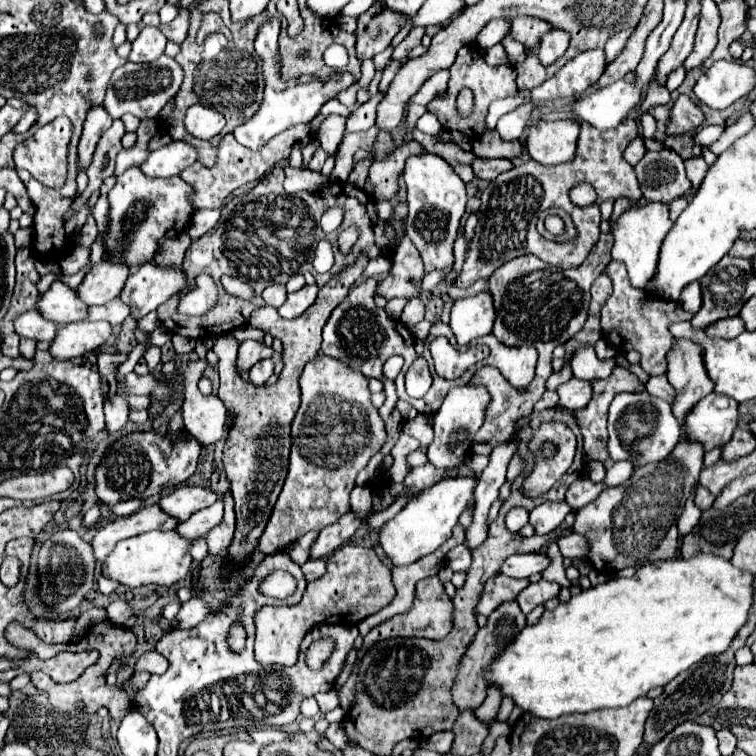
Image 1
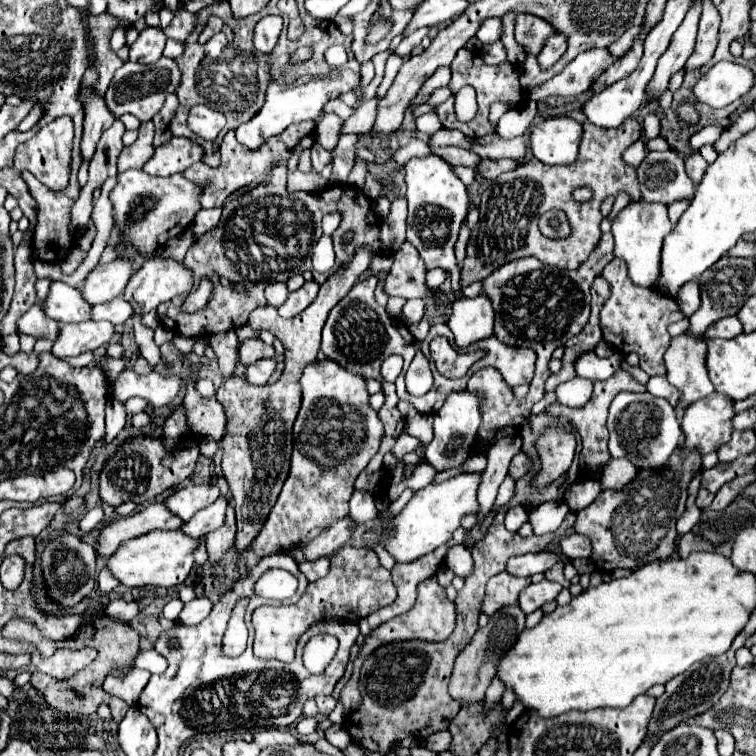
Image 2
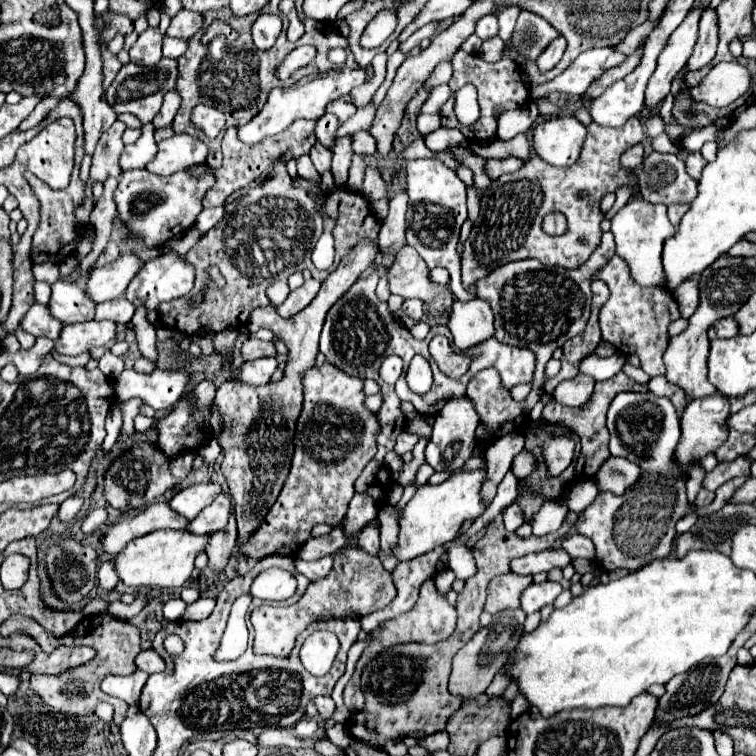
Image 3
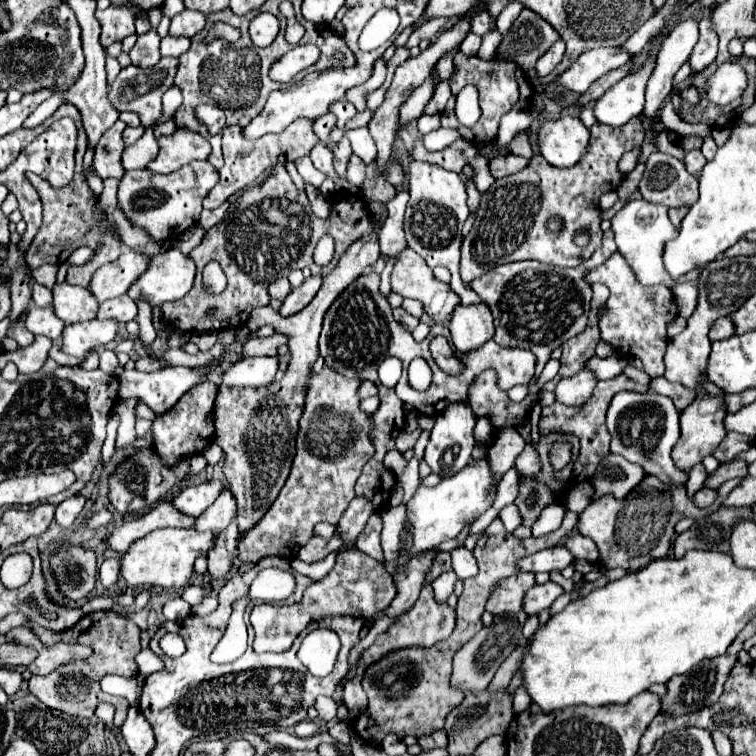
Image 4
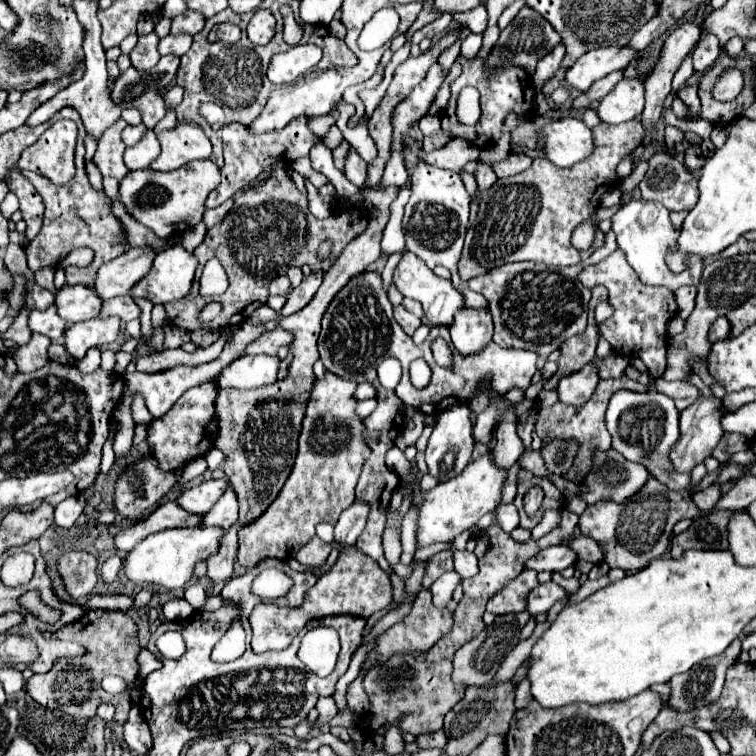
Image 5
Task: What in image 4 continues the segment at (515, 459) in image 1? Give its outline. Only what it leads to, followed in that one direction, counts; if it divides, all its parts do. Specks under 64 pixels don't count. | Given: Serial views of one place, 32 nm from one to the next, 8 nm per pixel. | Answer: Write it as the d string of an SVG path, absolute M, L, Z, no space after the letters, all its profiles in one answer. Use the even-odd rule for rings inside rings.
M527 445L515 461L518 475L534 475L541 469L541 461L538 453L530 445Z

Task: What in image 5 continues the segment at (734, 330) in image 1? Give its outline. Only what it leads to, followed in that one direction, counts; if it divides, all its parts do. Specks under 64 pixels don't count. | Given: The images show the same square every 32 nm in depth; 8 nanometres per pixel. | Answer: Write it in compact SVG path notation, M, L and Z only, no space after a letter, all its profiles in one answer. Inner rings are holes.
M718 318L718 320L712 324L710 332L708 332L710 342L718 342L718 340L724 340L724 338L728 338L728 336L730 336L730 322L728 322L728 318Z

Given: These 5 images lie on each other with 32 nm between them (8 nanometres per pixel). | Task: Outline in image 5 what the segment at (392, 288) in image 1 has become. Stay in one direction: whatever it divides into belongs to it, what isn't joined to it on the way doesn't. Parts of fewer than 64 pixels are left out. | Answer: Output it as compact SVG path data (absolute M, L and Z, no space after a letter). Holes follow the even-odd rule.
M404 252L404 254L402 254L402 260L398 262L398 266L396 266L396 270L394 270L392 282L394 282L394 286L398 288L398 292L400 292L402 296L414 298L414 300L418 300L418 302L422 304L424 314L426 314L426 318L428 318L432 324L450 326L450 324L452 324L452 316L464 306L462 296L452 288L450 280L438 278L414 252Z

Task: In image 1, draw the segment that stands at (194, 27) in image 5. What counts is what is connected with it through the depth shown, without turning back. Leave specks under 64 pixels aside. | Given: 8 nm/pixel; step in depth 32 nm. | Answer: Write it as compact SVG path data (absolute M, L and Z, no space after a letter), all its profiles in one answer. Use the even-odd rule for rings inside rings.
M180 8L176 18L169 24L160 25L159 29L169 41L181 45L188 34L189 22L190 12L188 9Z

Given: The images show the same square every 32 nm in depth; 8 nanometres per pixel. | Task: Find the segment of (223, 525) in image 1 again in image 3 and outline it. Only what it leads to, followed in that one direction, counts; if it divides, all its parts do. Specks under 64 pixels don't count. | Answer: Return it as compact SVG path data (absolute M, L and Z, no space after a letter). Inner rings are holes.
M230 514L226 528L212 532L208 538L206 554L208 554L208 564L212 570L220 572L226 568L230 552L236 548L236 518Z

